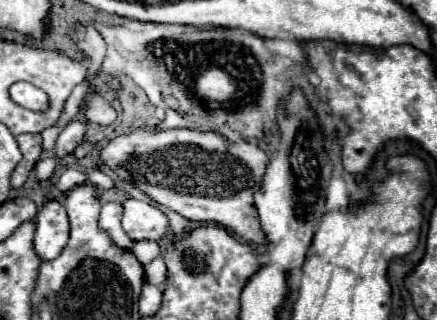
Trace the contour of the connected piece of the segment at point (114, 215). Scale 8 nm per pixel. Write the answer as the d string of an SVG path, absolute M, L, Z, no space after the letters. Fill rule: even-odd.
M106 202L102 206L102 212L100 212L100 226L102 226L102 230L106 230L114 238L114 242L118 246L132 248L134 242L124 232L120 220L122 220L122 204L120 202Z

